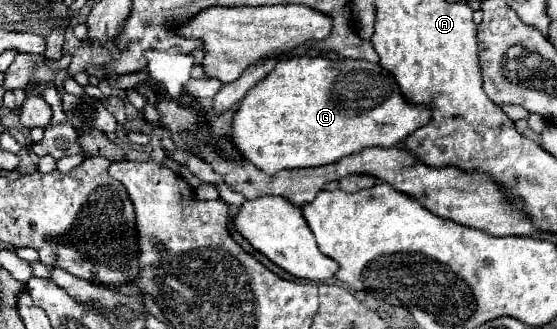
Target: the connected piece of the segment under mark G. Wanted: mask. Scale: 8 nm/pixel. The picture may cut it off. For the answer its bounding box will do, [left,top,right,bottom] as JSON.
[232,56,430,174]

